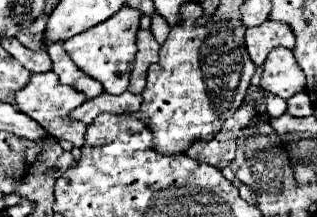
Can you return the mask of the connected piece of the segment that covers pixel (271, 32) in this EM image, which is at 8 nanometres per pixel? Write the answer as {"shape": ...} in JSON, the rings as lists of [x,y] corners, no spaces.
{"shape":[[[266,20],[260,26],[248,28],[244,34],[248,56],[256,66],[262,66],[268,52],[278,46],[292,50],[296,44],[294,40],[296,38],[294,38],[292,30],[288,30],[288,26],[284,26],[282,22],[272,22],[272,20]]]}

